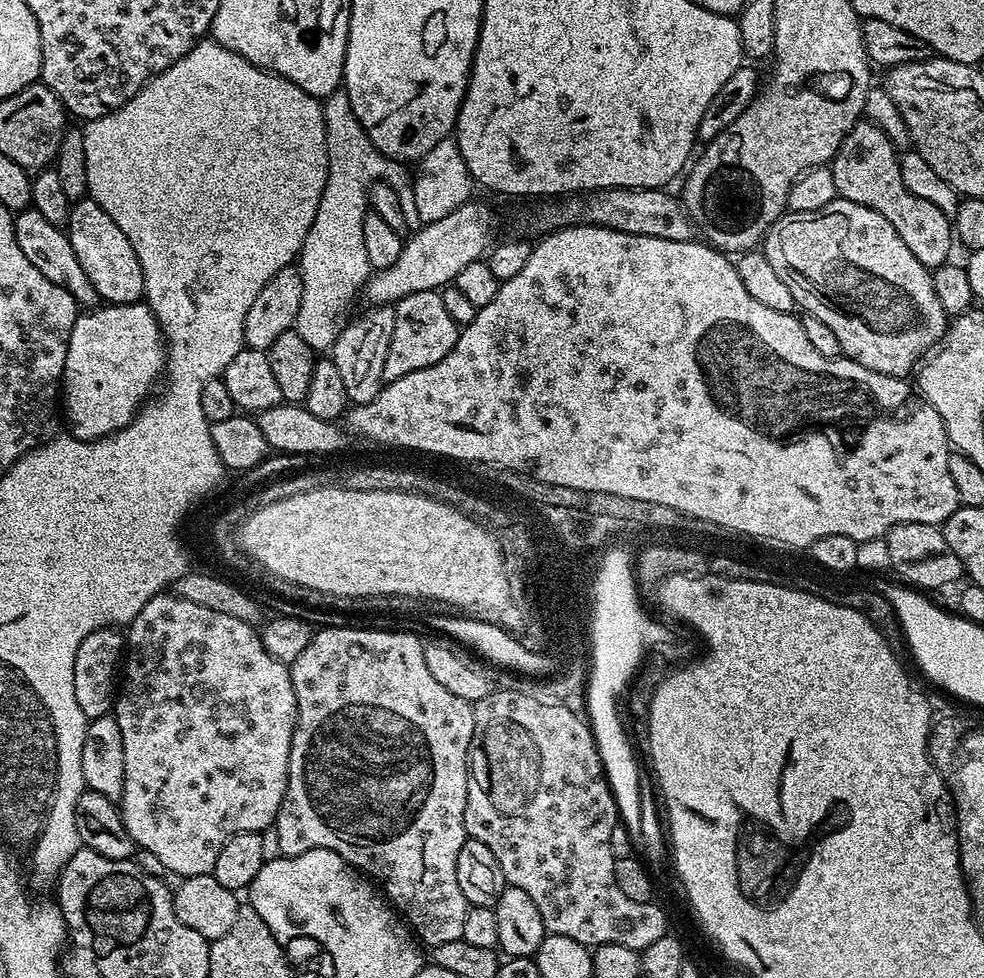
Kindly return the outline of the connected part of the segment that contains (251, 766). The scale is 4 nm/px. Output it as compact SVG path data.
M161 594L150 598L150 602L146 602L146 606L138 610L138 614L126 628L122 683L118 688L119 695L114 700L114 715L118 730L122 730L122 754L126 762L118 807L122 822L126 826L126 834L130 834L133 845L137 849L145 848L161 864L164 872L173 871L185 878L207 876L214 870L214 862L218 862L218 854L231 836L243 832L261 833L275 825L282 798L286 794L290 746L296 729L296 695L289 665L278 662L278 658L269 654L266 646L262 646L259 631L253 625L239 621L229 614L219 613L218 610L208 609L198 602L188 601L177 594L168 595Z

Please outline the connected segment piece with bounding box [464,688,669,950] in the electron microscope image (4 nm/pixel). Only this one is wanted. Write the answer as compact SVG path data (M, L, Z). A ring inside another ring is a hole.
M510 689L493 690L486 698L474 704L474 734L468 751L468 793L466 794L466 810L464 811L464 830L471 839L483 842L498 858L498 866L502 866L505 881L511 887L523 890L534 898L534 906L538 906L538 914L542 914L545 929L553 936L574 938L574 942L597 946L606 943L618 943L620 946L643 950L650 942L658 942L669 931L668 920L656 902L639 904L630 902L622 890L618 890L618 882L614 882L614 862L616 857L610 850L610 833L618 823L614 794L604 776L602 758L599 757L598 746L592 736L589 721L583 715L576 715L563 707L549 707L530 698L523 690L511 692Z

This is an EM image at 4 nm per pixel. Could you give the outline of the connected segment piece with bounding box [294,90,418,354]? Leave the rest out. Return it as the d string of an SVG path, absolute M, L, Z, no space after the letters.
M343 90L332 92L323 97L322 103L328 151L328 177L326 186L322 190L322 202L318 202L318 214L314 214L310 234L306 234L306 242L300 248L298 267L302 274L302 306L298 306L298 318L294 325L294 331L300 335L302 342L306 342L306 346L310 346L316 354L324 354L331 349L346 323L346 317L349 315L348 307L351 306L352 299L361 295L364 284L373 271L370 262L366 262L366 246L362 242L362 222L364 215L370 211L368 189L376 181L381 180L394 186L405 214L415 213L418 208L418 192L414 187L413 177L411 180L407 170L404 169L407 167L401 161L382 155L374 146L374 142L370 142L366 130L362 130L358 118L354 118L354 110L350 110L350 98L346 93Z

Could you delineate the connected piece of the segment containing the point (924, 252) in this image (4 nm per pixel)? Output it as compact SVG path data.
M861 122L855 124L846 134L842 146L830 161L834 174L834 186L839 199L858 202L858 206L870 206L870 210L878 210L894 230L906 242L906 247L914 253L914 258L922 262L929 270L941 268L949 263L954 246L953 221L934 202L926 202L906 190L906 182L902 182L900 173L900 156L898 148L885 134L879 124Z

